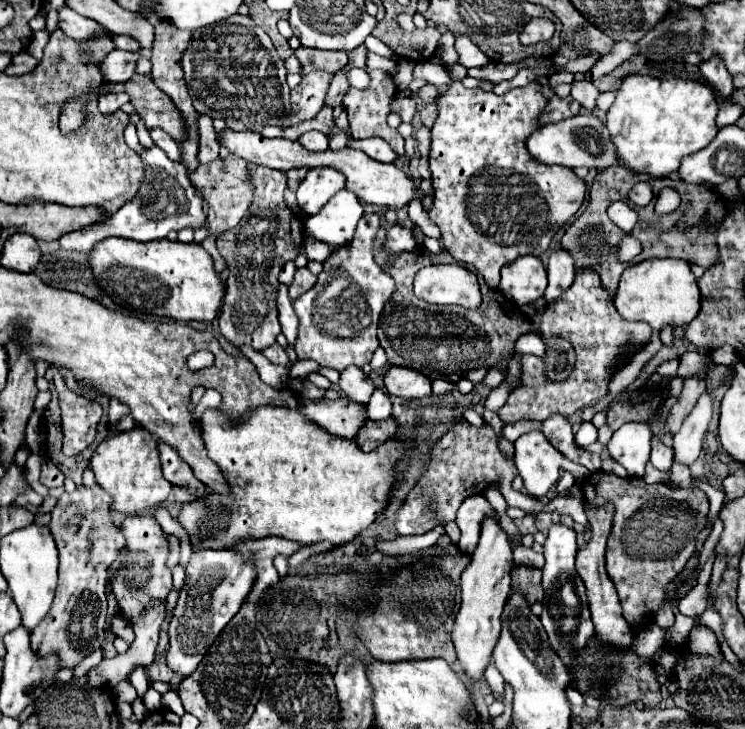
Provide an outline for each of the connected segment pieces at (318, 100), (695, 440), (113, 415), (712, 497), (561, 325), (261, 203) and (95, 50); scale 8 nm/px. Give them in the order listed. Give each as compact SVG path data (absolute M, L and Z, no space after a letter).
M312 71L302 75L298 87L292 89L292 115L284 119L282 127L290 127L304 119L314 119L324 105L330 79L332 75L328 75L328 71Z
M710 393L700 395L692 413L684 419L682 429L674 435L674 457L680 463L690 465L698 459L704 445L704 437L708 433L708 425L712 421L712 403L714 399Z
M112 401L110 403L110 425L116 425L124 415L128 413L128 407L118 403L118 401Z
M696 481L693 487L700 489L707 495L710 504L708 519L713 526L716 521L716 516L718 515L723 505L723 501L725 497L724 492L719 491L718 489L709 485L708 483L702 481Z
M578 271L568 291L564 291L564 295L556 303L546 305L540 325L542 339L568 339L576 351L576 365L570 377L556 381L546 377L542 359L534 355L522 355L520 385L510 393L508 401L498 411L504 425L520 419L546 421L550 415L556 413L570 417L590 403L600 401L608 393L608 385L618 371L618 365L626 363L636 351L640 351L648 343L648 325L626 321L616 313L612 301L608 299L610 297L602 289L596 271Z
M248 165L248 175L254 183L254 201L248 215L224 235L218 235L218 251L228 261L230 273L226 281L224 307L218 317L220 333L236 347L250 345L254 351L262 351L276 341L280 333L276 311L276 287L278 273L284 263L296 259L302 247L302 221L288 209L284 201L286 173L264 167Z
M106 33L104 37L96 37L96 39L92 39L92 41L82 43L82 49L84 49L84 51L90 51L90 53L94 55L96 63L100 63L100 61L104 59L104 55L114 49L114 43L112 43L112 39L110 39L110 33Z

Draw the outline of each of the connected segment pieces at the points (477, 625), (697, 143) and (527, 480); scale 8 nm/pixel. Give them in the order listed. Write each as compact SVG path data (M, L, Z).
M486 517L480 531L480 541L476 551L470 555L470 563L462 573L462 607L456 615L456 623L452 629L452 641L462 663L462 669L472 679L482 679L482 673L492 657L492 649L500 635L500 615L502 607L512 589L512 543L506 531L500 527L496 517Z
M628 75L608 109L606 127L620 165L636 175L652 175L658 179L676 171L682 157L704 149L716 137L716 113L718 103L712 89L702 83L680 77L658 79L652 75Z
M532 431L532 433L526 433L526 435L518 437L516 443L514 443L514 449L516 449L514 451L516 467L520 471L520 477L524 481L524 487L528 491L528 495L532 495L532 497L538 497L538 499L544 497L550 491L550 487L560 479L560 470L571 472L575 479L579 479L579 483L584 482L584 479L591 475L586 467L570 461L558 449L554 449L550 445L550 441L540 431Z

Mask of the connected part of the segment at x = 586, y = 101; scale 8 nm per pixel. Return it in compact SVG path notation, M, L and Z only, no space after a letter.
M584 79L572 83L572 97L574 97L584 109L588 109L588 111L596 109L596 99L598 99L598 95L600 95L600 91L598 91L592 83L588 83L588 81L584 81Z

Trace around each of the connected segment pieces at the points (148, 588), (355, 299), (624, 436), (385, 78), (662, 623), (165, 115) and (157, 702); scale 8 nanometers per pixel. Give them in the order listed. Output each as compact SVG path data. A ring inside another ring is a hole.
M148 513L146 515L126 517L122 521L122 525L120 525L120 531L126 537L126 545L120 551L120 557L122 557L120 577L116 577L116 581L114 581L108 575L108 581L116 591L116 601L118 601L118 607L122 611L124 619L128 619L130 623L136 623L136 619L140 619L140 615L144 613L144 607L148 603L166 599L166 595L172 589L172 575L170 575L168 567L166 567L168 545L166 545L166 535L164 535L162 527ZM122 573L130 573L130 575L122 577Z
M364 213L362 219L358 221L352 243L334 249L332 255L324 261L316 285L294 301L294 311L300 319L298 337L294 343L298 359L314 359L316 363L320 363L320 367L332 367L336 371L344 371L344 367L350 365L362 367L370 363L378 347L376 329L380 313L384 305L392 299L396 283L382 267L356 269L356 267L344 267L344 263L358 263L366 267L378 265L372 255L378 227L380 227L380 217L376 213ZM344 307L348 307L348 315L340 315Z
M626 423L614 431L608 441L608 451L614 461L618 461L630 477L642 477L650 455L652 431L644 423Z
M370 71L370 87L360 91L360 89L350 89L344 97L344 109L348 111L348 121L352 127L352 135L354 139L366 139L366 137L382 137L384 141L388 141L388 145L402 155L404 153L404 139L400 137L400 133L396 129L390 129L386 123L386 117L390 113L390 97L394 97L396 93L396 85L392 81L392 77L386 71Z
M667 595L665 596L664 606L654 615L655 623L664 630L668 630L675 622L675 616L669 604Z
M134 75L126 83L116 85L102 83L98 95L106 93L128 93L130 103L136 105L136 111L148 129L160 127L176 143L184 143L184 139L188 139L186 121L182 113L172 103L172 99L154 85L150 75Z
M149 688L143 697L143 702L149 710L159 710L161 706L161 694Z

